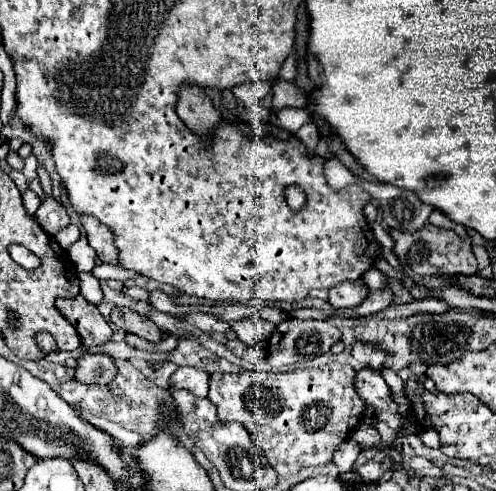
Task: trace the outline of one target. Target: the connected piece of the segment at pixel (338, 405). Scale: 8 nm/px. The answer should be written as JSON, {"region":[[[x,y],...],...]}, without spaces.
{"region":[[[337,360],[319,368],[293,372],[249,372],[211,374],[209,400],[217,406],[221,420],[241,422],[255,444],[263,450],[277,474],[293,474],[307,466],[331,462],[335,448],[349,438],[351,430],[363,420],[365,402],[355,394],[355,370]]]}

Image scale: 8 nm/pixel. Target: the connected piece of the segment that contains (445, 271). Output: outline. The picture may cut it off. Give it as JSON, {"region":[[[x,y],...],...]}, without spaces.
{"region":[[[427,222],[417,232],[401,232],[401,230],[391,228],[389,234],[395,240],[393,252],[397,254],[397,258],[419,276],[453,276],[453,274],[473,276],[477,274],[477,260],[471,252],[471,242],[467,236],[459,238],[453,230],[437,228],[431,222]]]}

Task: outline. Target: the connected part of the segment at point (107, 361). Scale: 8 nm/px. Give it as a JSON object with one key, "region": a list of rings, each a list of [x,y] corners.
{"region":[[[83,354],[75,366],[75,380],[83,384],[109,384],[117,374],[111,356]]]}

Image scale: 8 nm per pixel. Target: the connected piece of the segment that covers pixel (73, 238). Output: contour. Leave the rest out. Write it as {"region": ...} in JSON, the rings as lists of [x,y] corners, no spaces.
{"region":[[[69,224],[69,226],[65,226],[63,230],[59,230],[57,234],[55,234],[55,240],[63,246],[63,248],[69,248],[73,242],[77,242],[79,240],[79,228],[75,226],[75,224]]]}

